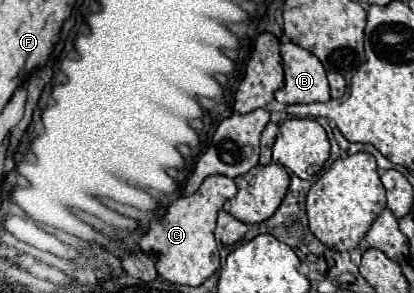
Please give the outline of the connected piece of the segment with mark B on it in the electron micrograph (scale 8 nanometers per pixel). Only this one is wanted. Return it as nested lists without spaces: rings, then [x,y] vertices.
[[[282,43],[284,87],[276,91],[276,101],[282,105],[330,101],[326,71],[316,55],[296,43]]]

